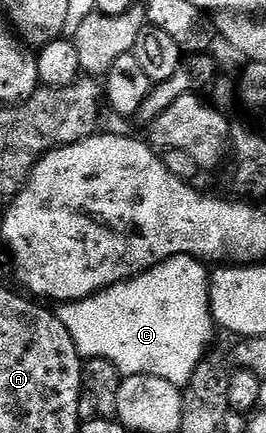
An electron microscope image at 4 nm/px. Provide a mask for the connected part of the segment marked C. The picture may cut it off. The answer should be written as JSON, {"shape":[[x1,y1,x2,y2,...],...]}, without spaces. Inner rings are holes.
{"shape":[[178,254,85,300,62,303,57,313,84,359,104,358,117,367,120,375,152,374,182,388,208,357,207,349,217,333,210,310,210,284,209,270,204,263,190,254]]}

